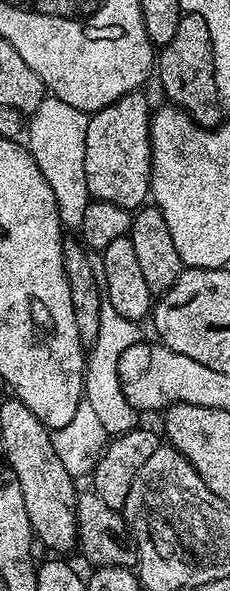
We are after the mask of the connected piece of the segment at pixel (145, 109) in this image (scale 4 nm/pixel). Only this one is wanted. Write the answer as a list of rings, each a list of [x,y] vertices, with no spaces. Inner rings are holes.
[[[141,91],[130,92],[112,101],[106,108],[93,113],[87,122],[84,171],[88,190],[95,200],[112,202],[112,206],[137,210],[147,203],[150,193],[150,119],[152,105],[142,97]]]

